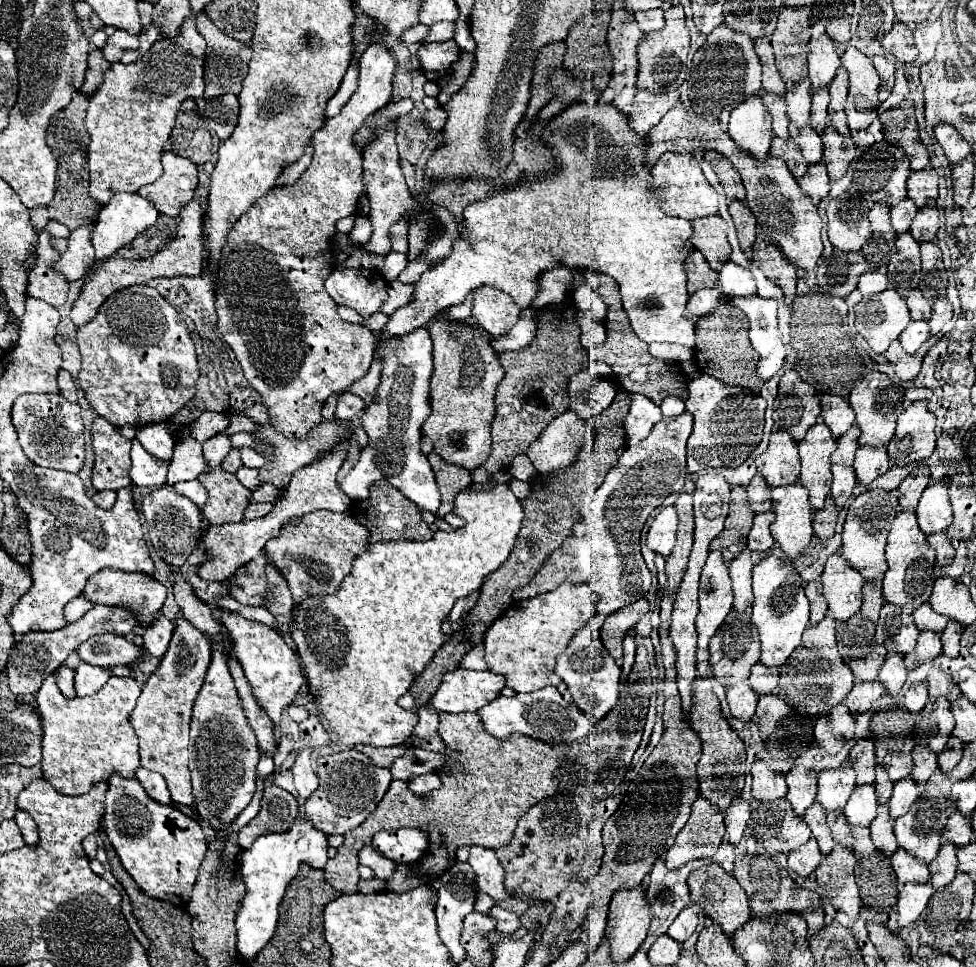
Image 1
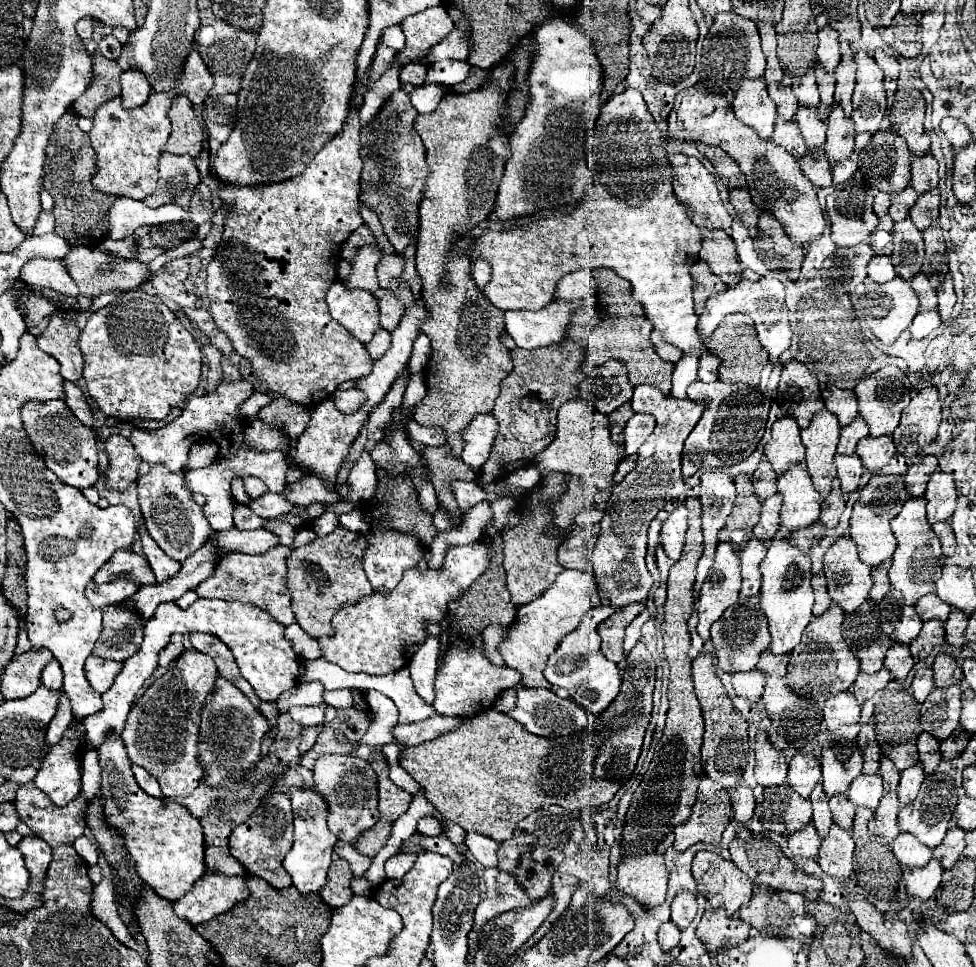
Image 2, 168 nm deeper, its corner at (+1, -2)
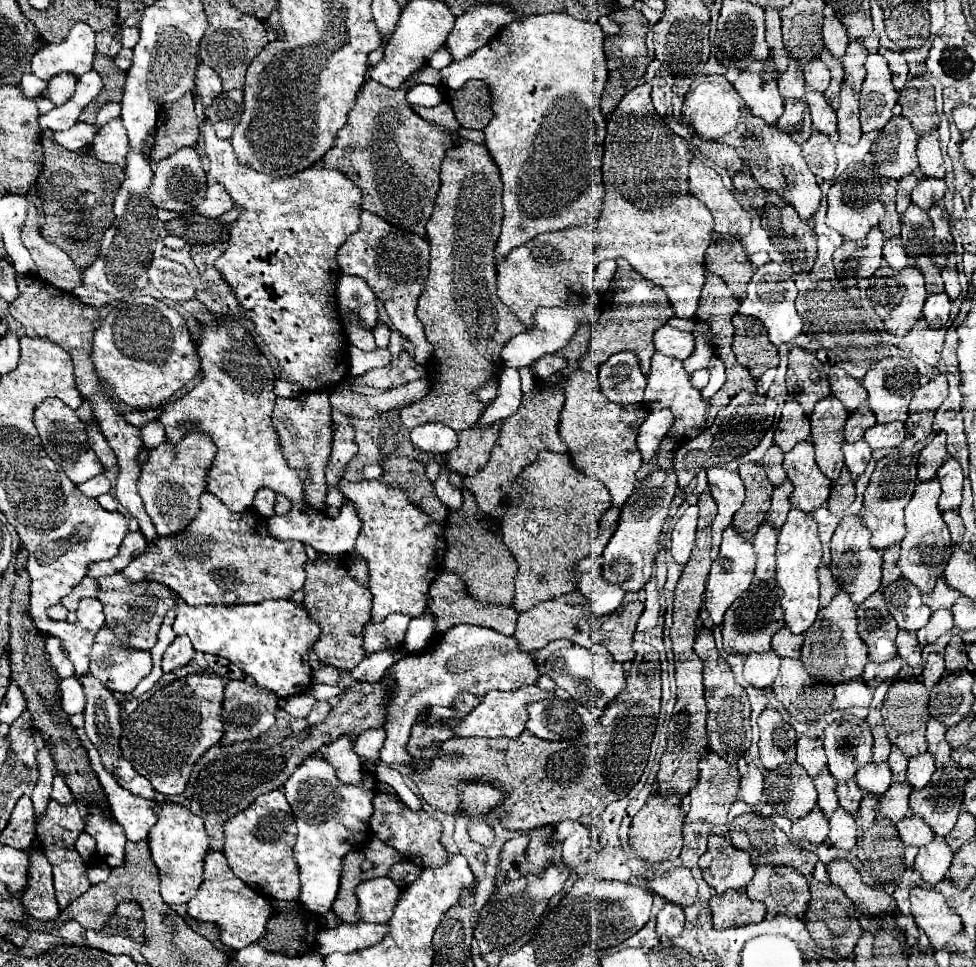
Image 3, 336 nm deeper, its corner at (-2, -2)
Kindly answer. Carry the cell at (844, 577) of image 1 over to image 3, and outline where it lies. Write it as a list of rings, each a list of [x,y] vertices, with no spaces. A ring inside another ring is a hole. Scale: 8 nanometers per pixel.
[[[849,516],[837,526],[837,530],[831,538],[831,546],[829,546],[833,578],[837,580],[839,588],[851,596],[851,602],[857,606],[881,586],[881,562],[883,560],[881,560],[881,552],[871,548],[869,538],[871,538],[871,532],[867,532],[867,528],[863,528],[861,518]]]

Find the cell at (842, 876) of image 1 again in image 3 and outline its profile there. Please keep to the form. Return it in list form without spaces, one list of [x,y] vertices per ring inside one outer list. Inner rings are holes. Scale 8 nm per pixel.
[[[837,808],[835,814],[829,820],[829,844],[837,850],[847,850],[851,852],[855,848],[855,818],[847,814],[843,808]]]

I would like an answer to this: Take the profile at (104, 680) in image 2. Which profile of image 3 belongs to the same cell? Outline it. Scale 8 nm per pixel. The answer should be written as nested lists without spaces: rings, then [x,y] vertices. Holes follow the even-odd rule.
[[[107,626],[97,632],[91,650],[91,674],[109,690],[133,692],[151,672],[151,666],[149,652],[125,648]]]

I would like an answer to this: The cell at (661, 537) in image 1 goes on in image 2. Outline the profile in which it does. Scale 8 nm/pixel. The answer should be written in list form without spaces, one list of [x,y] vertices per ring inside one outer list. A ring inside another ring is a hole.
[[[680,504],[670,516],[668,520],[662,524],[662,532],[660,532],[660,538],[662,538],[662,544],[664,544],[664,550],[666,550],[666,556],[670,560],[678,560],[680,554],[682,554],[682,548],[684,548],[684,534],[686,534],[686,528],[688,528],[688,510],[684,504]]]

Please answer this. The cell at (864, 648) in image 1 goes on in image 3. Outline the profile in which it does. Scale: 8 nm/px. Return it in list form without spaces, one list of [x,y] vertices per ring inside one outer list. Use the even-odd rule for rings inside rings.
[[[875,592],[861,606],[857,606],[857,620],[857,632],[869,648],[869,660],[883,664],[897,656],[897,624],[891,620],[881,592]]]

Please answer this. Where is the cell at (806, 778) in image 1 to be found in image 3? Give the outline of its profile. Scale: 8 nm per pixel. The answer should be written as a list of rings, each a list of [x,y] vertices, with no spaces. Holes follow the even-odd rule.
[[[807,736],[799,738],[799,742],[797,742],[797,764],[803,766],[811,778],[815,778],[827,766],[825,762],[827,760],[825,760],[821,740],[807,738]]]

